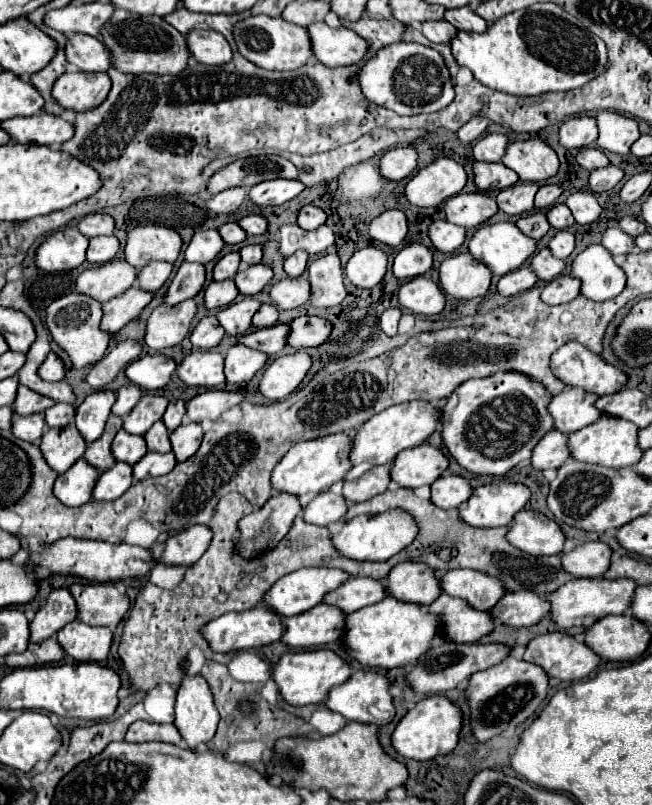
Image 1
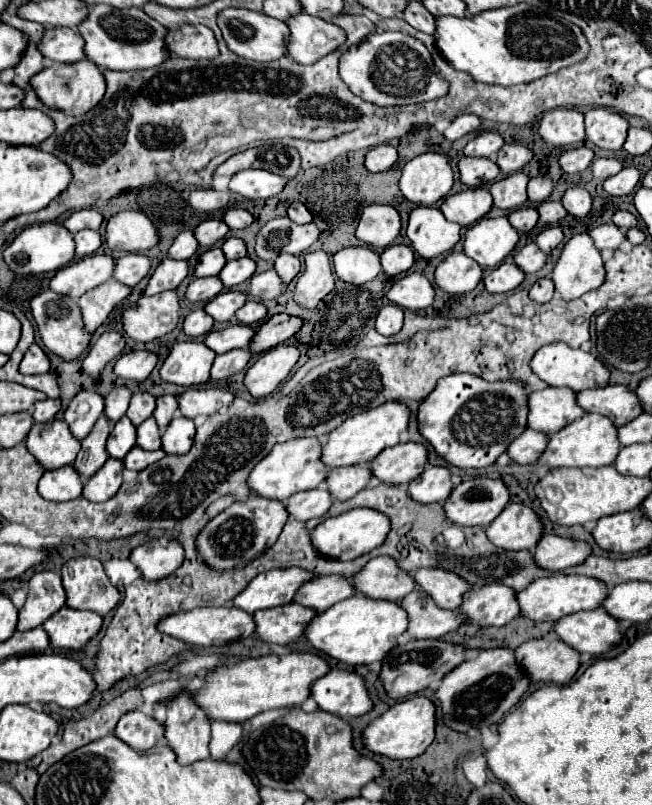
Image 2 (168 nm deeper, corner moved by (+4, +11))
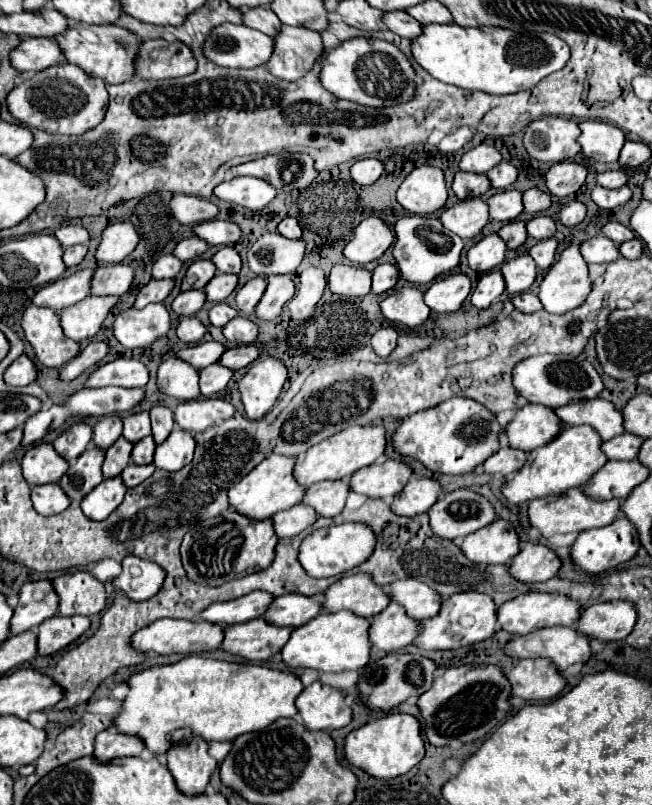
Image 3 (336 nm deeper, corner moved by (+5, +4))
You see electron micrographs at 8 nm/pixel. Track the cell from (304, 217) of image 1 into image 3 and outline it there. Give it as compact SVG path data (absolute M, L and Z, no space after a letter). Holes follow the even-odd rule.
M284 218L280 224L278 224L278 232L286 238L300 238L302 236L302 228L298 224L296 218Z

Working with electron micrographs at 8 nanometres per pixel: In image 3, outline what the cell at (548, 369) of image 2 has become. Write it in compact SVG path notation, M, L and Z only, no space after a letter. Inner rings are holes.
M564 354L530 356L528 360L516 364L512 378L514 378L514 388L528 402L544 404L550 408L560 408L564 404L570 404L582 398L596 398L604 388L598 372L592 368L590 362L586 360L578 362L574 356L564 356Z

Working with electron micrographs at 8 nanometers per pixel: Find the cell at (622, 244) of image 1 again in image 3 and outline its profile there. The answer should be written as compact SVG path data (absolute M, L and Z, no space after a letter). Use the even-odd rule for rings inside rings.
M598 234L598 236L594 236L594 238L580 244L580 252L582 252L582 256L588 264L614 262L620 256L618 248L620 246L616 246L616 242L612 242L610 238L606 238L602 234Z

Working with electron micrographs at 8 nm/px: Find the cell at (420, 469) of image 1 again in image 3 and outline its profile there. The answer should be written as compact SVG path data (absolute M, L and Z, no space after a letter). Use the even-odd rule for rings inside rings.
M380 460L366 468L360 468L352 480L350 488L358 494L370 498L392 498L396 496L410 480L412 468L402 460Z

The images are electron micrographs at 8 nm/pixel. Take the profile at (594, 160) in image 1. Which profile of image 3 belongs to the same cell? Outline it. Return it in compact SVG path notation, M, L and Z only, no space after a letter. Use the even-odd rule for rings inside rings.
M570 160L558 162L546 174L548 192L552 192L556 196L570 196L584 184L586 174L588 174L588 170L582 164L576 164Z

